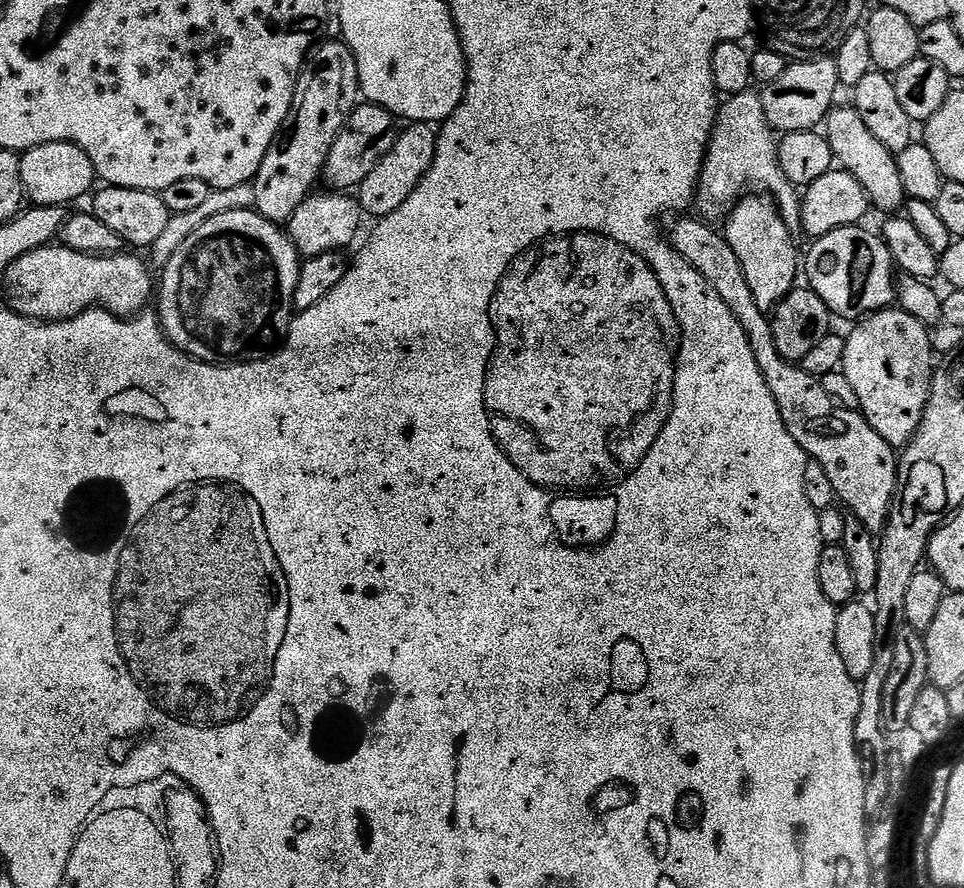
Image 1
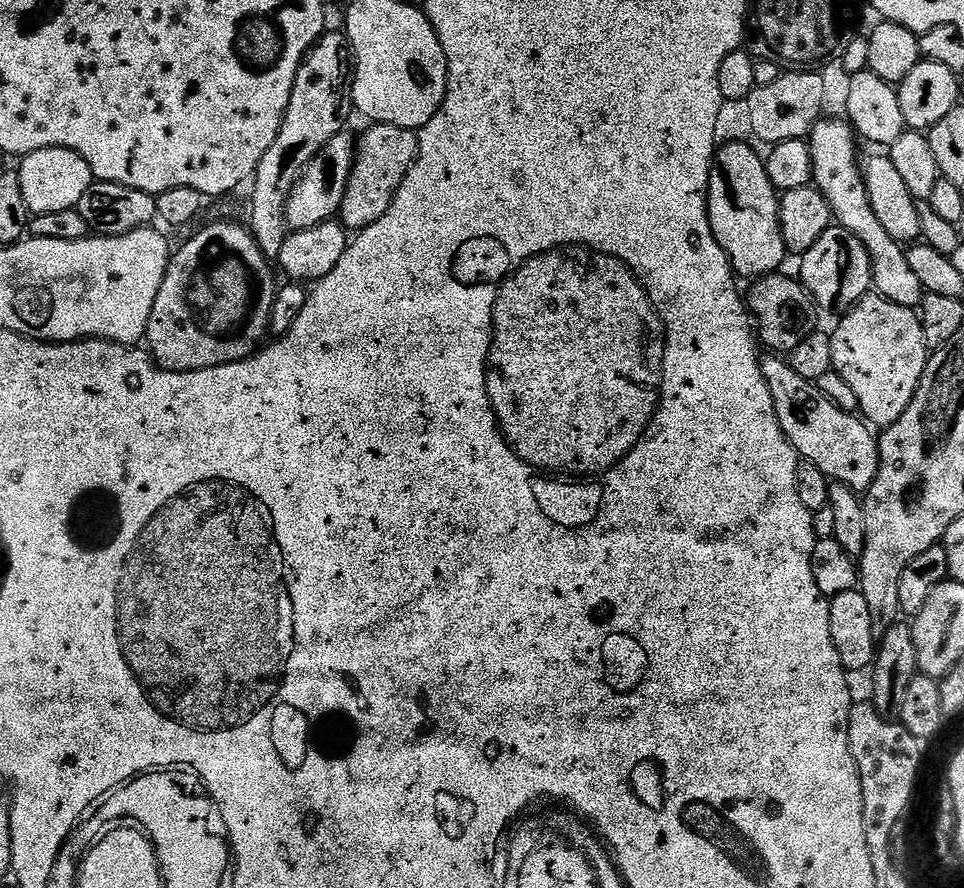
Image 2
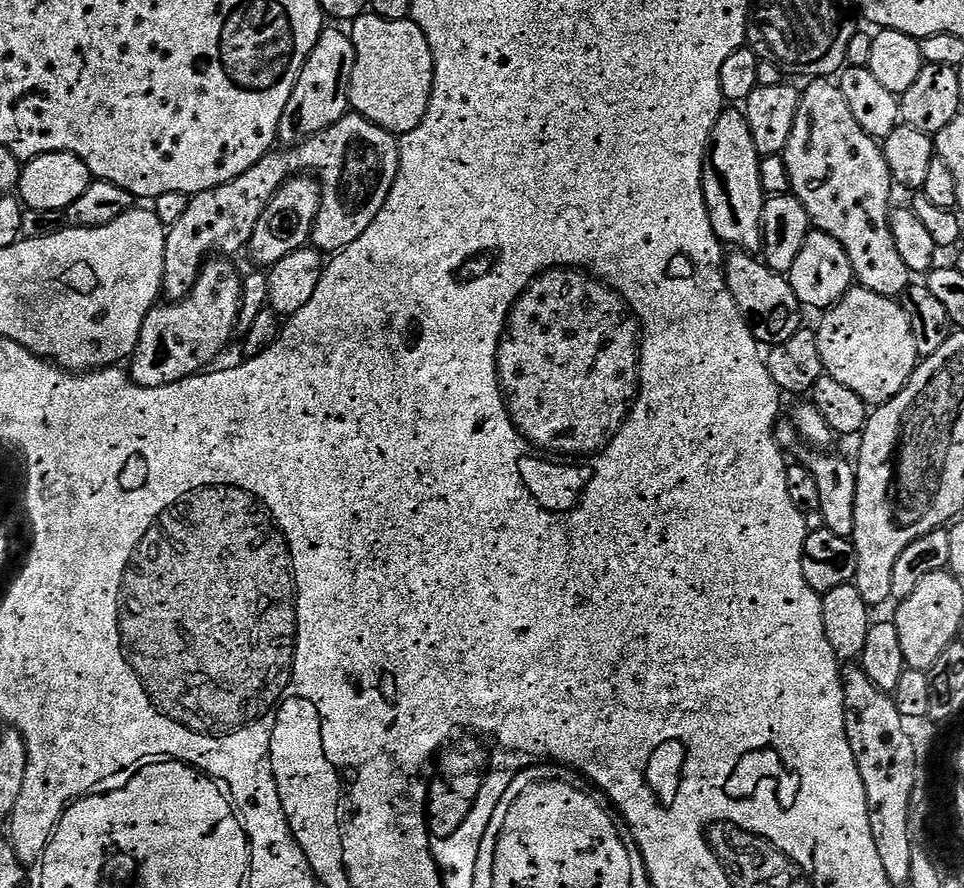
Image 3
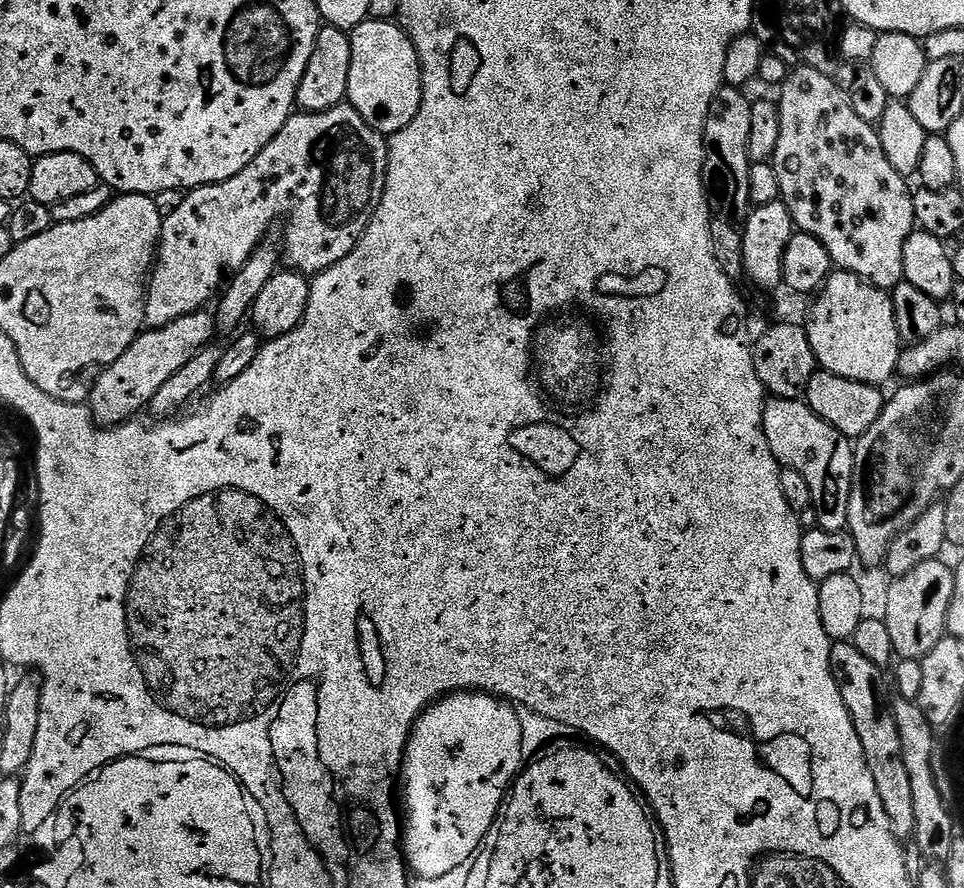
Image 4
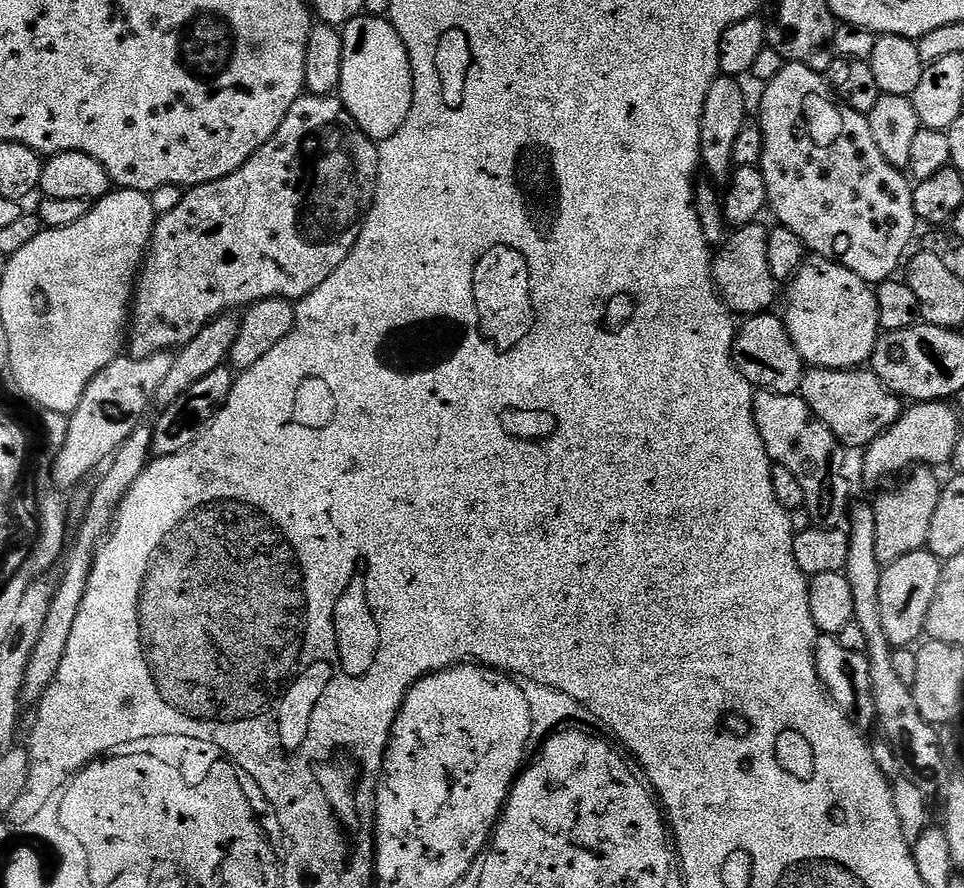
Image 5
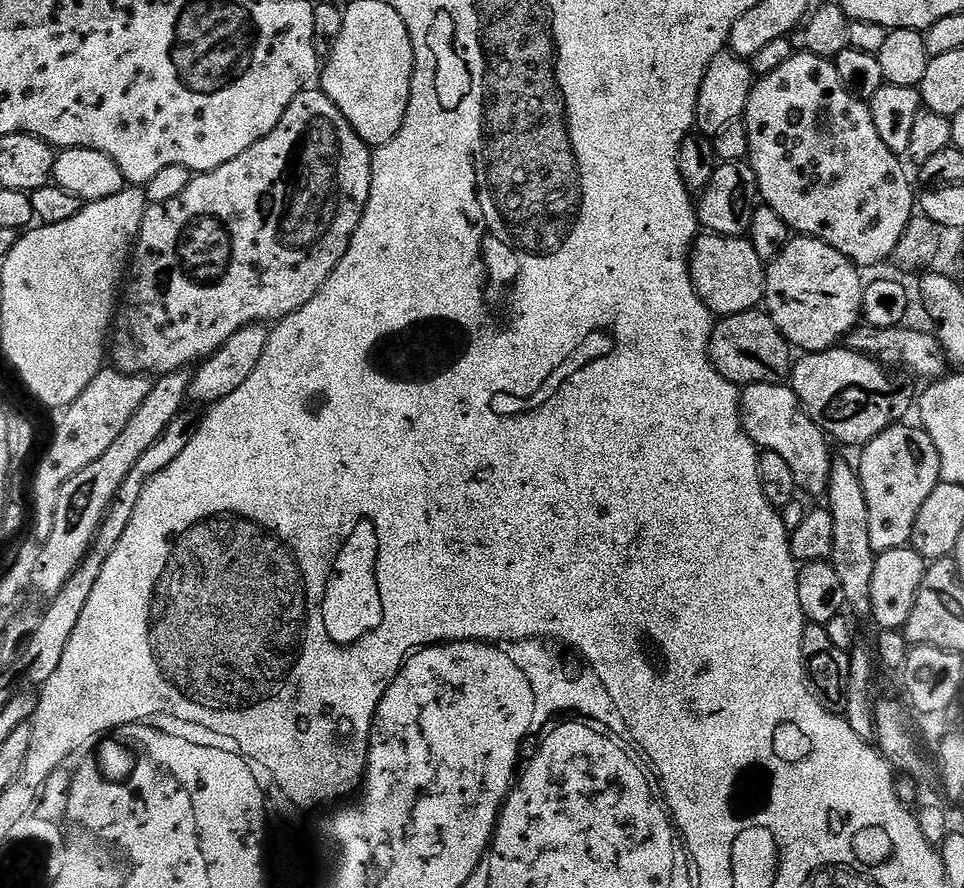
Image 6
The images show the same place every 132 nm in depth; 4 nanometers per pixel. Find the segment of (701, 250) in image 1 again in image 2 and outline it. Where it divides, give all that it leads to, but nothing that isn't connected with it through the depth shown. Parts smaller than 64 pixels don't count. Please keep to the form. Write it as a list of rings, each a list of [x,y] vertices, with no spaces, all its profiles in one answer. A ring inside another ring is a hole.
[[[765,355],[760,369],[762,378],[766,378],[770,386],[770,398],[774,398],[774,414],[778,414],[778,422],[786,438],[796,447],[797,456],[814,462],[829,480],[844,484],[857,494],[867,492],[880,465],[877,433],[859,415],[834,406],[813,381],[797,374],[783,355]]]

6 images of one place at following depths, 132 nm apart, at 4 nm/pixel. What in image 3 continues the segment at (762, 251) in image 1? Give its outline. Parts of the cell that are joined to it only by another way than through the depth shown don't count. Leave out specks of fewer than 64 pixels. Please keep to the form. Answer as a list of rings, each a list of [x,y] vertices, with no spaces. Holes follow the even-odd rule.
[[[736,106],[725,107],[708,135],[708,152],[704,156],[704,201],[721,245],[753,254],[761,251],[764,238],[762,214],[766,193],[760,181],[761,159],[743,111]]]

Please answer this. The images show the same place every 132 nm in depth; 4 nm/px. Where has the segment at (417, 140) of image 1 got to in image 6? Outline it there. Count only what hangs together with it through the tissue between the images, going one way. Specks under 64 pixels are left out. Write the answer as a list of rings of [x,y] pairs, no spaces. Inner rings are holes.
[[[305,90],[299,92],[290,102],[286,114],[250,150],[238,154],[226,166],[218,166],[213,172],[202,172],[193,175],[192,181],[178,194],[178,198],[170,198],[170,202],[153,204],[142,218],[140,239],[130,257],[130,275],[114,316],[114,327],[110,332],[110,364],[111,367],[127,374],[151,374],[159,378],[170,372],[179,372],[189,366],[199,365],[215,354],[228,339],[244,328],[261,322],[279,322],[284,317],[296,312],[318,294],[318,290],[330,278],[330,274],[342,262],[346,250],[350,246],[350,238],[354,230],[358,230],[358,222],[362,222],[362,214],[366,210],[366,202],[370,198],[370,182],[372,181],[373,149],[364,143],[358,133],[346,122],[346,118],[330,102],[330,98],[322,90]]]

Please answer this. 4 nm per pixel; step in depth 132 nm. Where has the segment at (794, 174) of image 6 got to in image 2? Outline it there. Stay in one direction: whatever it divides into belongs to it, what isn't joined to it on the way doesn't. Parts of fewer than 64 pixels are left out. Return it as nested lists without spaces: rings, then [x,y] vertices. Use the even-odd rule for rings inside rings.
[[[820,119],[806,137],[814,162],[812,184],[819,188],[826,202],[830,202],[835,223],[850,234],[854,234],[862,242],[862,246],[866,246],[872,263],[872,282],[875,291],[898,306],[919,309],[920,302],[926,295],[925,288],[907,262],[907,251],[898,241],[890,238],[890,234],[886,234],[886,226],[878,222],[870,206],[864,179],[860,176],[861,157],[856,156],[858,137],[847,119],[828,119]]]

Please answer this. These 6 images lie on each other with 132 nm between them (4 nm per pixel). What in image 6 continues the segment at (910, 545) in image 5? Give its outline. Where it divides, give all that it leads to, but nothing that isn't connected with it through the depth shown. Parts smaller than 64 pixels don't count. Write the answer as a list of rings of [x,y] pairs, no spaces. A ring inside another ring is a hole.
[[[901,422],[859,449],[858,471],[870,514],[870,546],[878,554],[911,545],[914,522],[930,490],[941,483],[938,450],[923,428]]]

